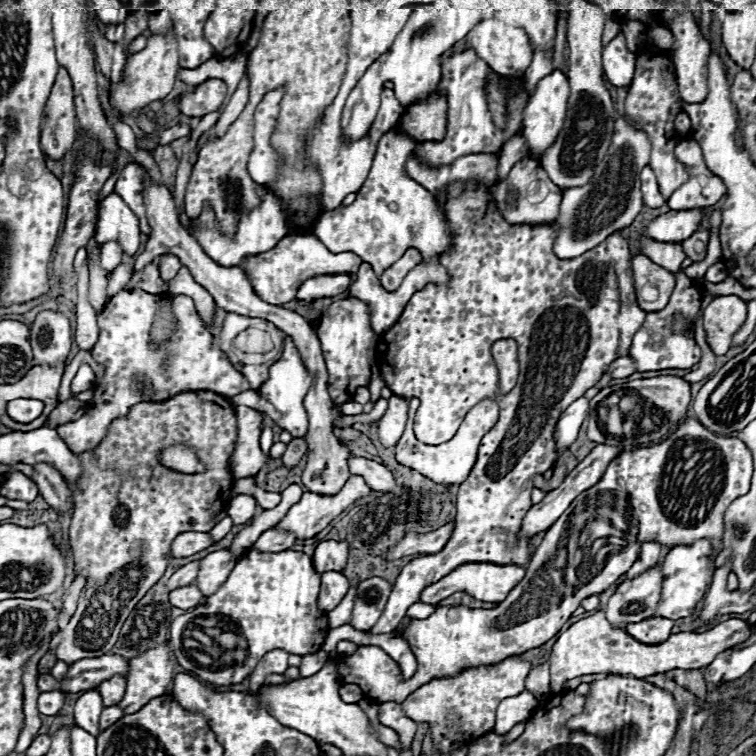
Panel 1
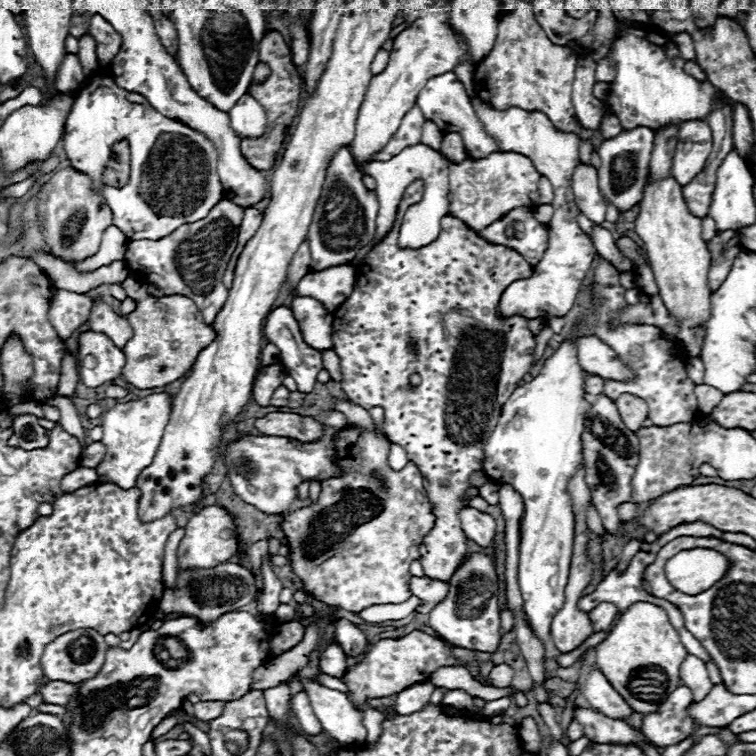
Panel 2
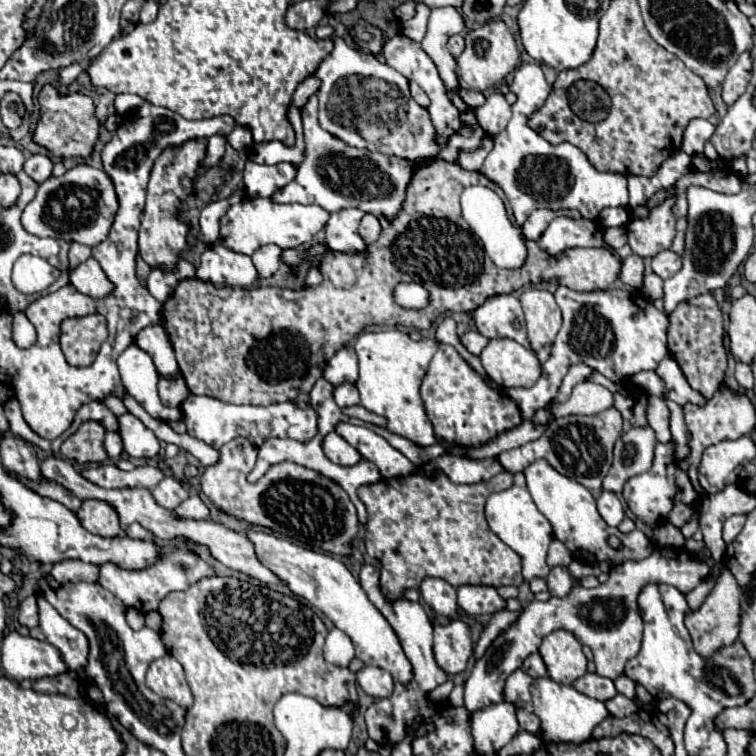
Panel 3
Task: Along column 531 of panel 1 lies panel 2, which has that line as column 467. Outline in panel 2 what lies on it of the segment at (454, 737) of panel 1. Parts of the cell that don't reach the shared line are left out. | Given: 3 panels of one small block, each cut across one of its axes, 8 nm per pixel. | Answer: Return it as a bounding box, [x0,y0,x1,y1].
[342,630,468,708]

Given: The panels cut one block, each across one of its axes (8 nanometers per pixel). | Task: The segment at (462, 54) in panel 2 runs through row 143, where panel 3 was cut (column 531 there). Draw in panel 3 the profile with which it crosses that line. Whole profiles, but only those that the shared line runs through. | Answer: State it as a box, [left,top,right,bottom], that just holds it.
[480,338,542,388]

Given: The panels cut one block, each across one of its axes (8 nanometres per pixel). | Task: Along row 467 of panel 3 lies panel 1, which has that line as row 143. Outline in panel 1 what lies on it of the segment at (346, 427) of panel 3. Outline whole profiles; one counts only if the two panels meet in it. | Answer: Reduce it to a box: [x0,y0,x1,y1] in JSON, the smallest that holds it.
[314,128,450,278]

